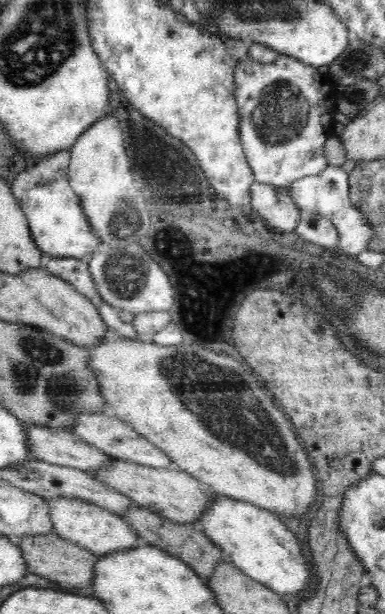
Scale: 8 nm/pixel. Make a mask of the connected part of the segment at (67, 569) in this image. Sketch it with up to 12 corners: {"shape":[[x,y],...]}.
{"shape":[[23,536],[16,542],[28,572],[89,584],[100,558],[59,537]]}

